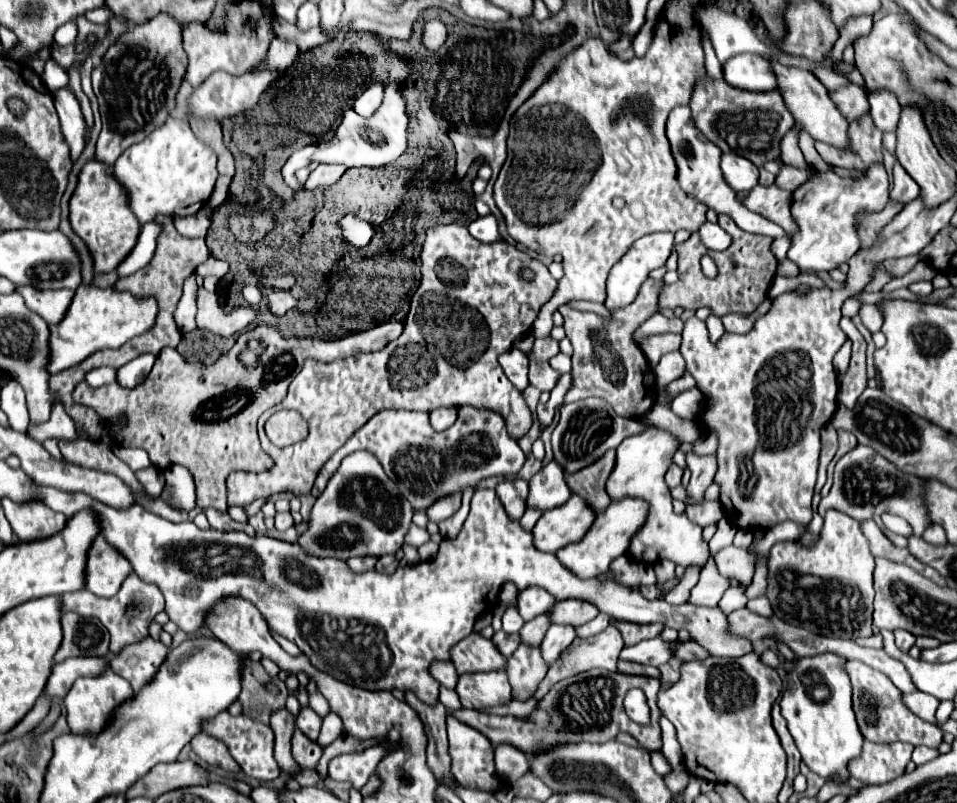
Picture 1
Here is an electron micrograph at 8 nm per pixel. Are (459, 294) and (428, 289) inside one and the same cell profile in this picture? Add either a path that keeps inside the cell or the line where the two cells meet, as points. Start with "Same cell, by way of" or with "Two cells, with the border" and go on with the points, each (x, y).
Same cell, by way of (443, 290)

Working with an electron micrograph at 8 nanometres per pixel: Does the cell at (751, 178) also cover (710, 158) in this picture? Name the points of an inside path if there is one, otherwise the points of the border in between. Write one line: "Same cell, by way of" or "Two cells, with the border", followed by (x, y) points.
Two cells, with the border (723, 153), (723, 155), (721, 156), (721, 170), (724, 174), (724, 179), (726, 180), (726, 183), (736, 192)

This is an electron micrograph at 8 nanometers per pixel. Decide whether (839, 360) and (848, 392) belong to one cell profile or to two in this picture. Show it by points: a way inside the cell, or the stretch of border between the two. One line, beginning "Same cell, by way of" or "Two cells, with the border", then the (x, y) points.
Two cells, with the border (839, 375), (841, 376), (847, 371), (851, 359), (851, 350), (853, 343), (850, 338), (847, 338)

